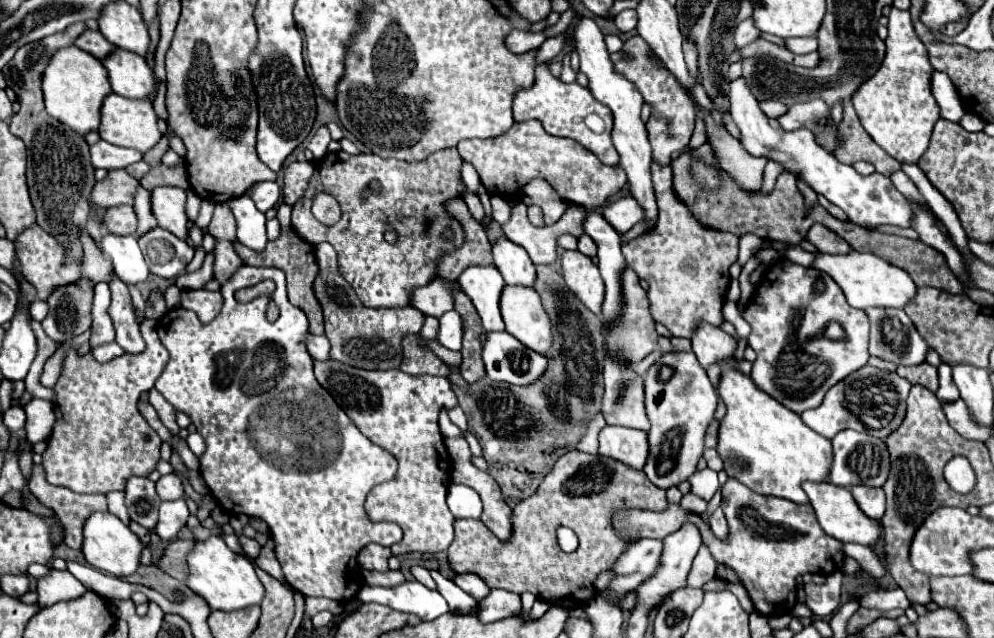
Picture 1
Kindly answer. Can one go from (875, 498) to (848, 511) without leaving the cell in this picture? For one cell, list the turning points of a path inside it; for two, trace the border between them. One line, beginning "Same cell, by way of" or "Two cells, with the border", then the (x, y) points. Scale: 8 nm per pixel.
Two cells, with the border (849, 488), (859, 509), (869, 519), (880, 522)

